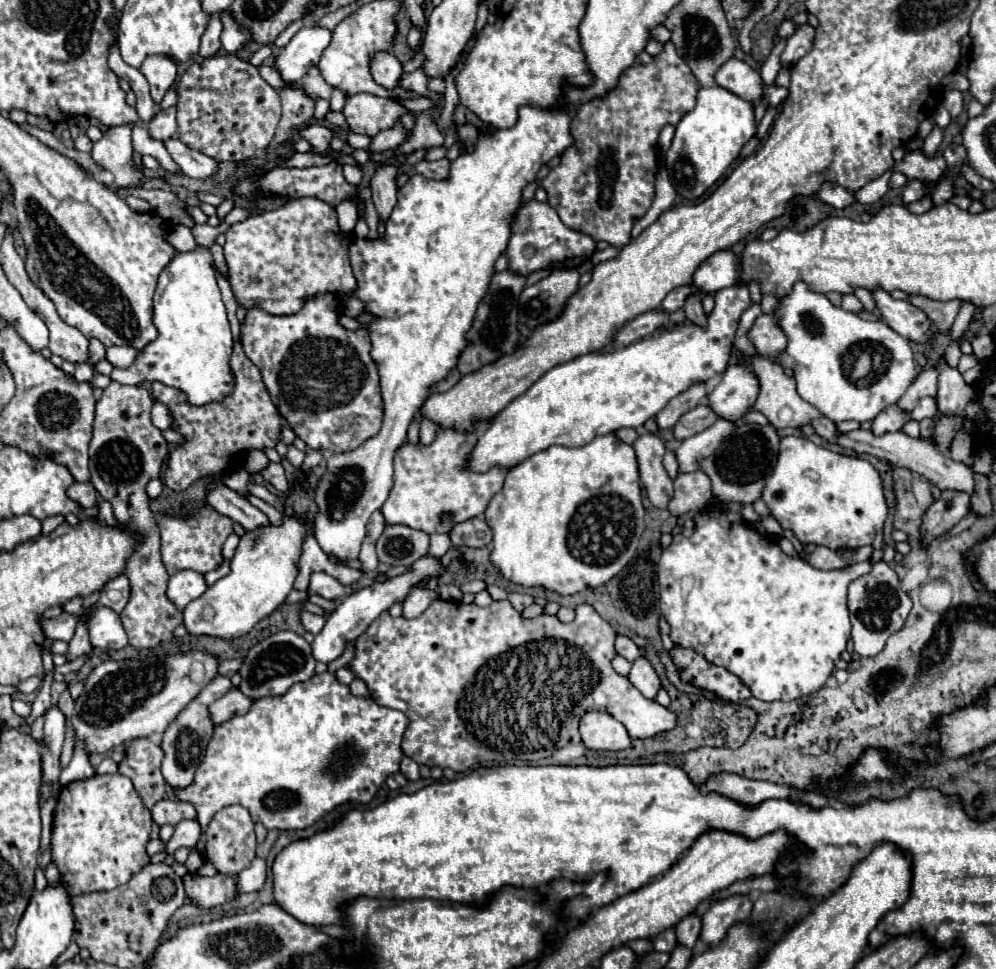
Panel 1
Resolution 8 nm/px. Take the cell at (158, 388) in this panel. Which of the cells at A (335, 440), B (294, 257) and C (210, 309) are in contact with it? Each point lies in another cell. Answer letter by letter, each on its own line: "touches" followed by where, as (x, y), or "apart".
A: touches (260, 373)
B: touches (232, 292)
C: touches (229, 358)

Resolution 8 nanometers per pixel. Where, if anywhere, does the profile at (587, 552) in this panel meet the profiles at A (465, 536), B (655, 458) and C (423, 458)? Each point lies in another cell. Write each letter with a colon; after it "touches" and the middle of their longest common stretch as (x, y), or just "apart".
A: touches (489, 527)
B: touches (637, 465)
C: touches (496, 492)

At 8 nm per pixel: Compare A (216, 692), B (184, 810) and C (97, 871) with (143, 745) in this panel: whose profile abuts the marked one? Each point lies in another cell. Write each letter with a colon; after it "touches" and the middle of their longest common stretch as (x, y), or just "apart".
A: touches (161, 764)
B: touches (158, 801)
C: touches (135, 789)

